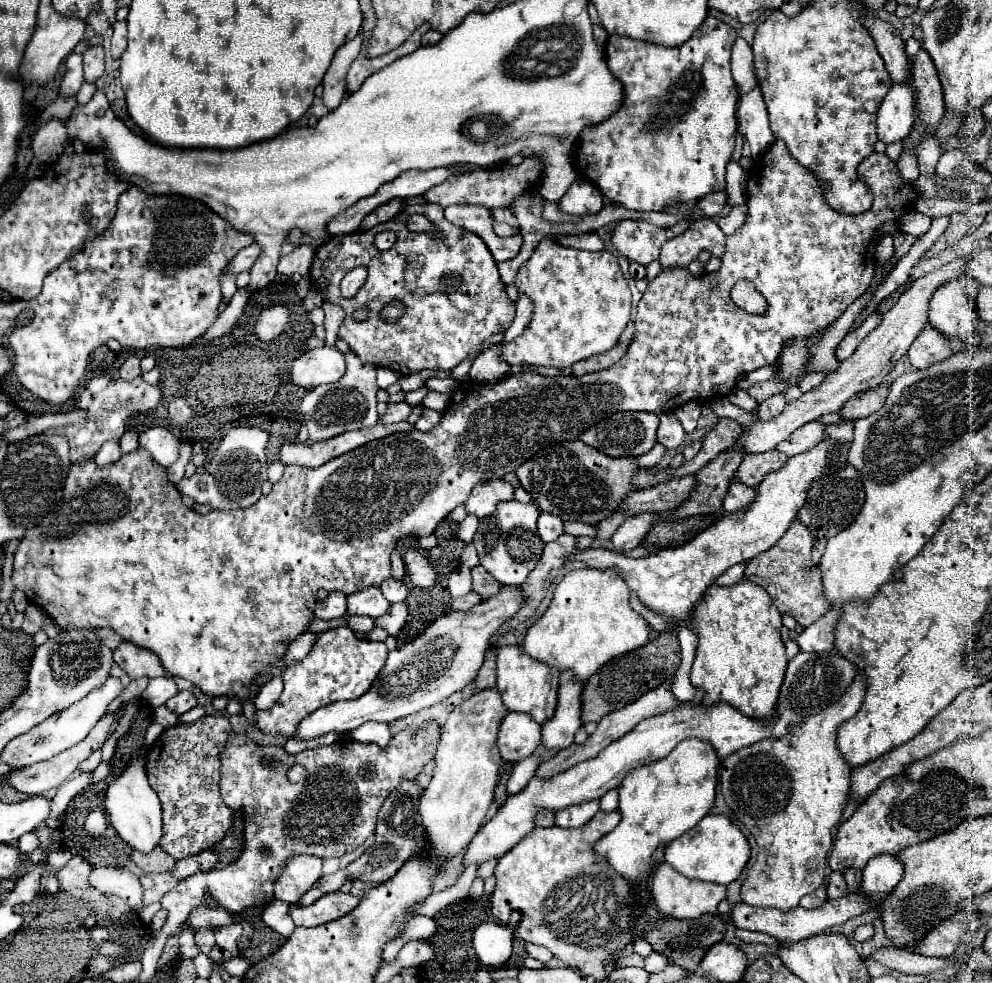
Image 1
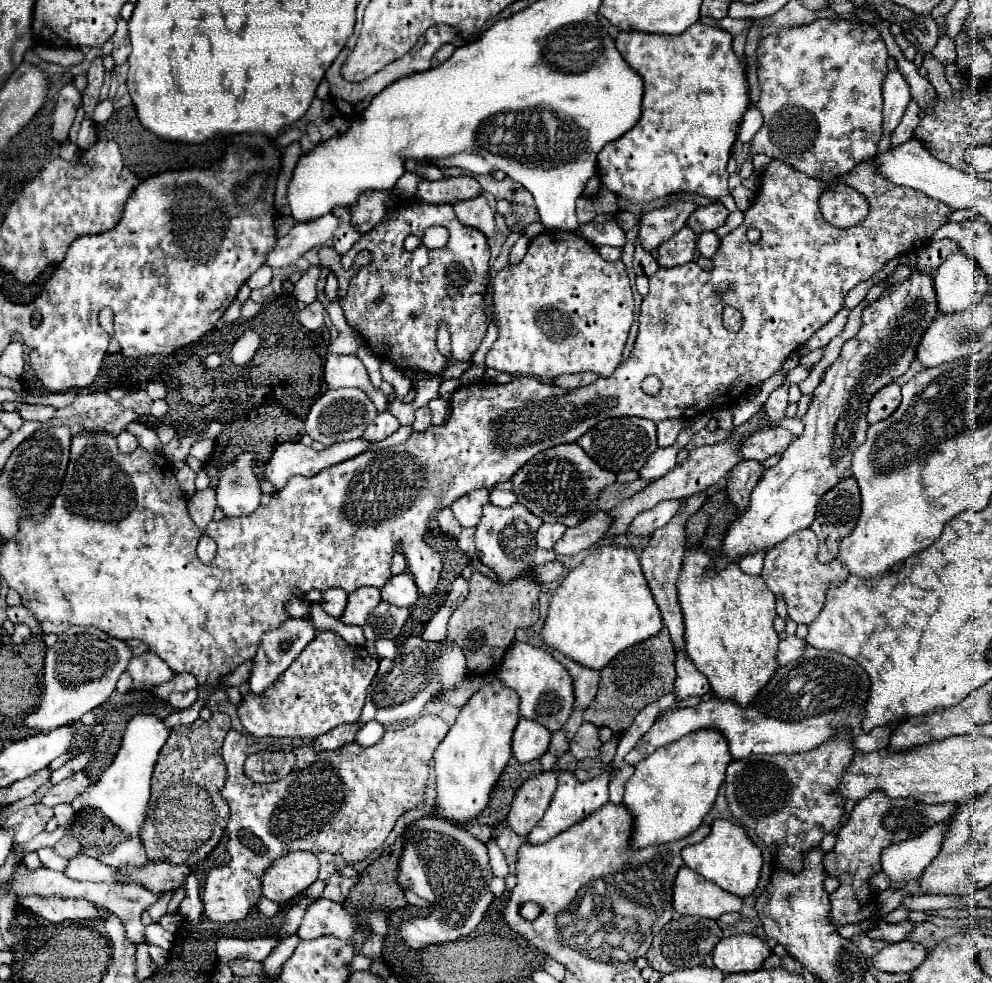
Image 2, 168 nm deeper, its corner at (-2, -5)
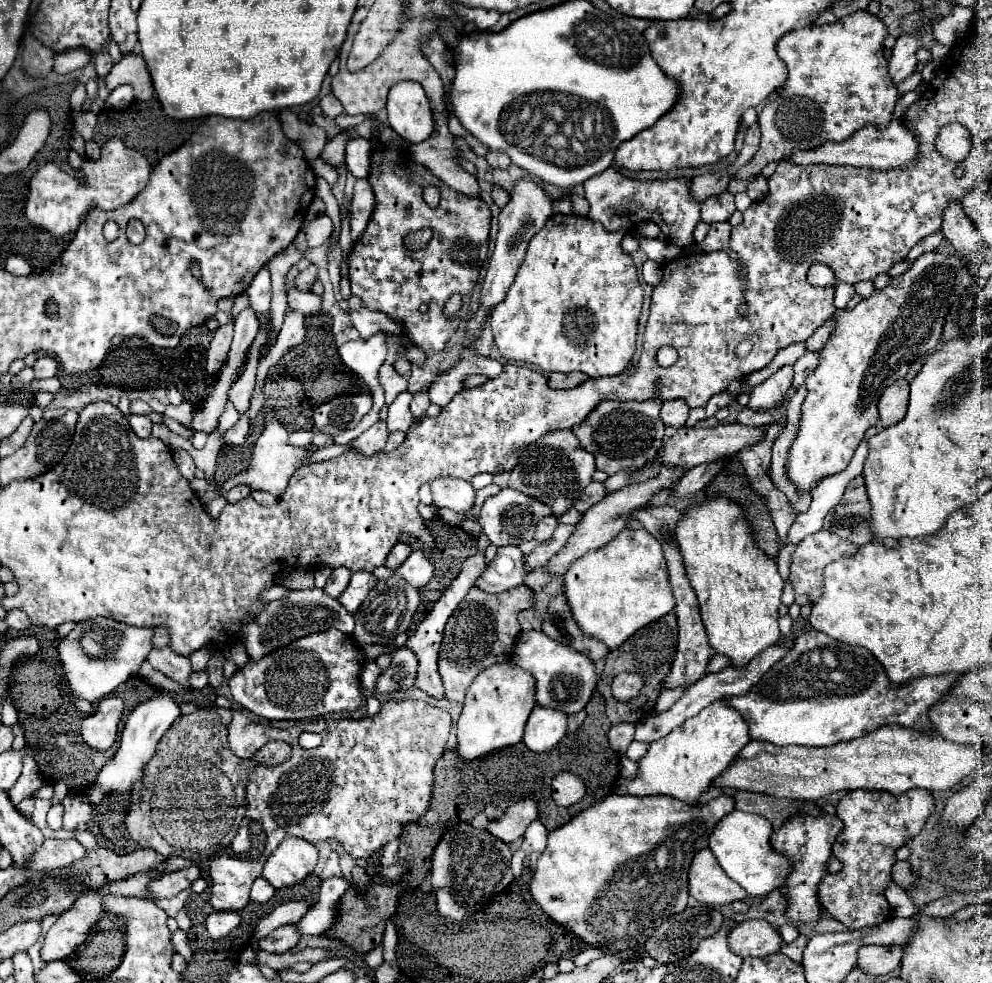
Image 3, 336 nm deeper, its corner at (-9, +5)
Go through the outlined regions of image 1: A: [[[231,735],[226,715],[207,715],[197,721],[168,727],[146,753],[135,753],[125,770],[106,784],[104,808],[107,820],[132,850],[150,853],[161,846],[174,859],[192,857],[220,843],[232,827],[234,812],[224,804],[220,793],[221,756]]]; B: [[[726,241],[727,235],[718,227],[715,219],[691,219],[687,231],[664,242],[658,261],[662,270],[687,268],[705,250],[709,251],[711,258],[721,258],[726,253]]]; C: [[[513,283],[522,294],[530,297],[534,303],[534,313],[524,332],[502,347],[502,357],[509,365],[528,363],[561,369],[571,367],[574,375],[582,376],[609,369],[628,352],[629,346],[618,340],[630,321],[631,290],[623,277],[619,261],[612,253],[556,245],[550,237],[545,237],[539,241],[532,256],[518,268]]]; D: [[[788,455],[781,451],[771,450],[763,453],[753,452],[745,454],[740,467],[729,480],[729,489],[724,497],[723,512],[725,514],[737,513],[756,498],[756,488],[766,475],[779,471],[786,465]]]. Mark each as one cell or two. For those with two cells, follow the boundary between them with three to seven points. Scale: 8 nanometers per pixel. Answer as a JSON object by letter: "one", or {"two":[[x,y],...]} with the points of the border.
{"A":{"two":[[143,755],[147,781],[160,801],[162,820],[161,845]]},"B":"one","C":{"two":[[618,342],[604,352],[582,358],[572,367]]},"D":{"two":[[729,484],[740,482],[754,490]]}}

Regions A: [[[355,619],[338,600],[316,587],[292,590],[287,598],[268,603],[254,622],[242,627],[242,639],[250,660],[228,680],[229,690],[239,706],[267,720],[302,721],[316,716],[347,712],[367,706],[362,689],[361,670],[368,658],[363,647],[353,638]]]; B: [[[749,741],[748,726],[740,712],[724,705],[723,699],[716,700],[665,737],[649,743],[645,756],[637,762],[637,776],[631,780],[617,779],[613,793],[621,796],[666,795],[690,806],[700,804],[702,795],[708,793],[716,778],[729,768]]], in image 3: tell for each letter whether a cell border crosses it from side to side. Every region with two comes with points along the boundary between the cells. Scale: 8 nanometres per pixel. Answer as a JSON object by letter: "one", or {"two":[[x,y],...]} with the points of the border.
{"A":{"two":[[351,634],[330,627],[299,637],[261,659],[256,661],[250,660]]},"B":"one"}

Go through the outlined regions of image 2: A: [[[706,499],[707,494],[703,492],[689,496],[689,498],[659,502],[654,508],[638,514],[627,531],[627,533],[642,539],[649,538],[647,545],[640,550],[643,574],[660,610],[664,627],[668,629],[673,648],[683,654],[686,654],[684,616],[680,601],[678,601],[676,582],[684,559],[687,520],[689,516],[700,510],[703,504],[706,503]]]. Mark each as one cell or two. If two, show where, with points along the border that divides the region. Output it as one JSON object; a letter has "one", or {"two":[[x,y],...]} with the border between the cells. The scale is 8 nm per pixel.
{"A":{"two":[[681,499],[677,511],[649,537]]}}

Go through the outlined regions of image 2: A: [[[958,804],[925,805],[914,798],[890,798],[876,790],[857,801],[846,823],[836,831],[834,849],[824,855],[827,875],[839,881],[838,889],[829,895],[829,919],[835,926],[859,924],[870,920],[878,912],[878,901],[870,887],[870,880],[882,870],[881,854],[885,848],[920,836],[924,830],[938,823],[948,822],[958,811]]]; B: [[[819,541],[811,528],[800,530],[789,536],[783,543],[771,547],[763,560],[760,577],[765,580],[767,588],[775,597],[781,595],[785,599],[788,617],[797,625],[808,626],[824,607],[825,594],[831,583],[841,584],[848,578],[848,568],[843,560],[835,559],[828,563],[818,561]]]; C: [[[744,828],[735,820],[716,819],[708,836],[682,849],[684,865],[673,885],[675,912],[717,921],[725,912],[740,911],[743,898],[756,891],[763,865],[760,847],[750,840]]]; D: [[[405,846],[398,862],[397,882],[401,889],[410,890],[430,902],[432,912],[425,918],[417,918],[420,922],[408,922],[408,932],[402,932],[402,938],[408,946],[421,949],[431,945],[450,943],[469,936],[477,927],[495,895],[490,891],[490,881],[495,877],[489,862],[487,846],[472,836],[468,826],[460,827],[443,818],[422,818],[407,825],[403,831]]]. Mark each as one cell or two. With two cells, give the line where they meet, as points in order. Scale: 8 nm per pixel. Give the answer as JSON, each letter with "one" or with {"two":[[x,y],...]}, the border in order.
{"A":"one","B":"one","C":{"two":[[684,865],[687,865],[706,879],[710,879],[718,886],[742,899]]},"D":"one"}

